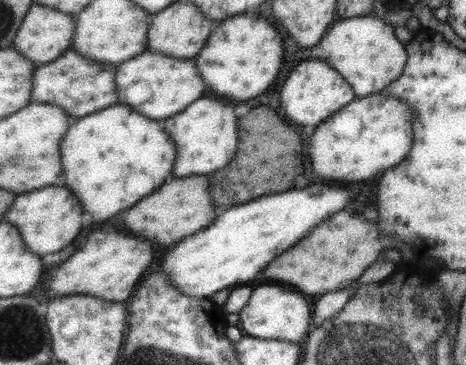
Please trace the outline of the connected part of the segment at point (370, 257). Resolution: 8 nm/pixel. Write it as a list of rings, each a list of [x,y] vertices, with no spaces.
[[[338,211],[336,215],[330,215],[322,223],[318,223],[310,231],[310,235],[298,241],[292,249],[276,257],[264,269],[264,277],[276,283],[294,283],[292,287],[296,287],[306,295],[338,291],[354,283],[378,259],[378,255],[384,249],[398,245],[402,243],[392,239],[382,239],[382,235],[378,235],[378,227],[370,221],[364,221],[360,215]]]

